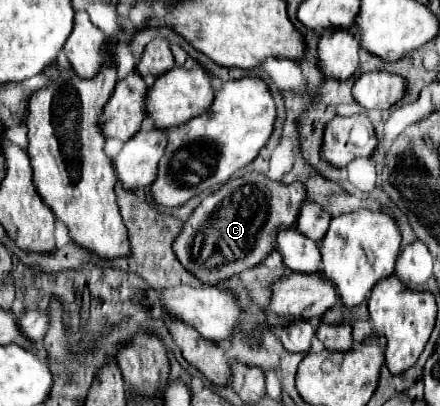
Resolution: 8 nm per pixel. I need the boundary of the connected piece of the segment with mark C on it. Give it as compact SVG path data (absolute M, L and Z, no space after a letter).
M245 173L231 179L207 195L195 213L187 219L173 251L181 265L203 283L217 285L245 269L261 263L277 245L277 233L297 223L299 209L305 201L305 185L271 181L261 173Z

